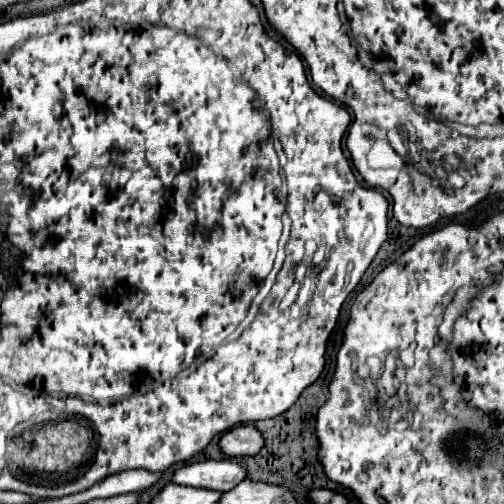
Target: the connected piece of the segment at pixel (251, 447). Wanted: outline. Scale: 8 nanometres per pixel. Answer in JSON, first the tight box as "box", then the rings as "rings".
{"box":[220,425,264,457],"rings":[[[240,425],[222,435],[220,449],[228,457],[250,457],[260,453],[264,447],[264,437],[254,425]]]}

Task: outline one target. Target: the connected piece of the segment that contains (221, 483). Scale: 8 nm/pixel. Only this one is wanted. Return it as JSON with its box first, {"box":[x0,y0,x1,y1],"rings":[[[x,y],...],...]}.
{"box":[172,459,248,491],"rings":[[[222,459],[222,461],[200,461],[186,465],[178,469],[172,477],[178,485],[192,485],[202,489],[214,489],[214,491],[230,491],[234,489],[244,477],[248,469],[236,461]]]}

